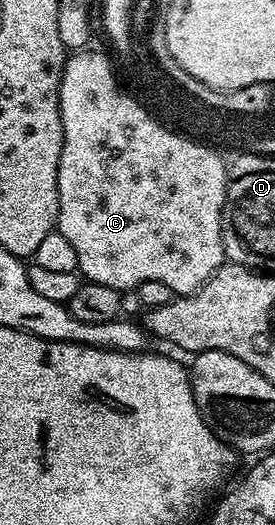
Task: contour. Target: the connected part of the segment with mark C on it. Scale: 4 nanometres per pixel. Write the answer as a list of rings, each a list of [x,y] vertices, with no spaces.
[[[97,52],[87,53],[83,54],[85,55],[84,62],[81,60],[70,71],[63,69],[60,80],[60,114],[64,128],[64,142],[58,163],[60,210],[56,220],[56,229],[62,235],[66,235],[70,247],[74,247],[74,255],[78,255],[78,272],[85,282],[102,284],[121,291],[127,291],[127,289],[134,291],[142,283],[157,281],[166,283],[166,287],[170,287],[173,294],[193,293],[195,289],[202,288],[226,261],[222,243],[222,211],[228,194],[229,166],[224,159],[214,155],[212,148],[196,149],[196,145],[184,145],[184,141],[176,141],[176,137],[169,136],[163,129],[157,128],[152,121],[148,120],[148,117],[145,117],[141,109],[137,108],[136,104],[117,92],[112,81],[112,74],[108,72],[108,65],[102,63],[100,55]]]

